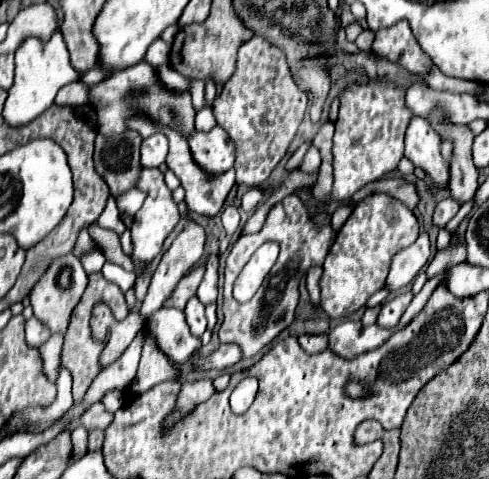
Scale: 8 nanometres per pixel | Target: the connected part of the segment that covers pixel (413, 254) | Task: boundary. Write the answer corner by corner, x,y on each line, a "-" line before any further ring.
421,232
415,244
411,244
409,248
403,248
393,256
391,272
385,282
387,288
393,292
413,282
413,278
427,264
427,260
429,260
429,234

